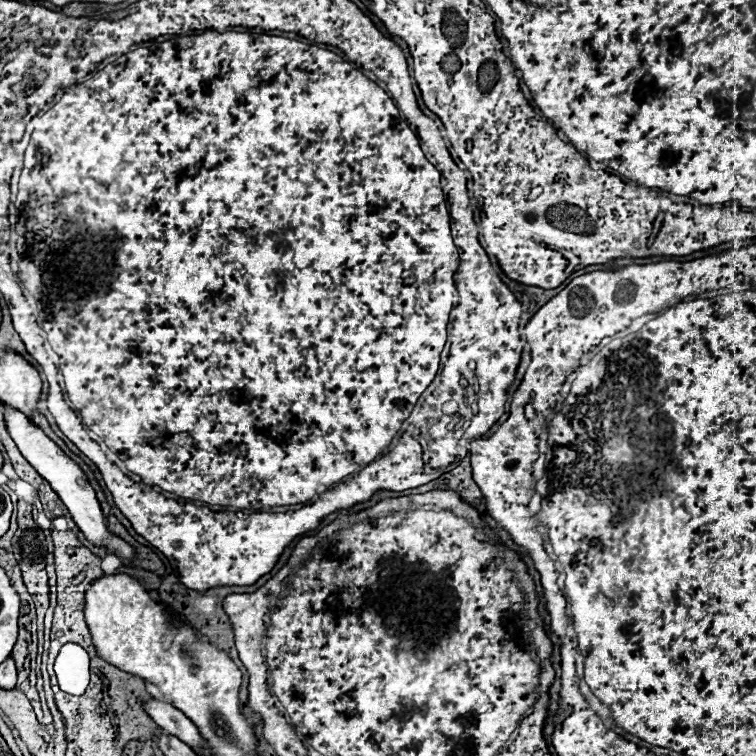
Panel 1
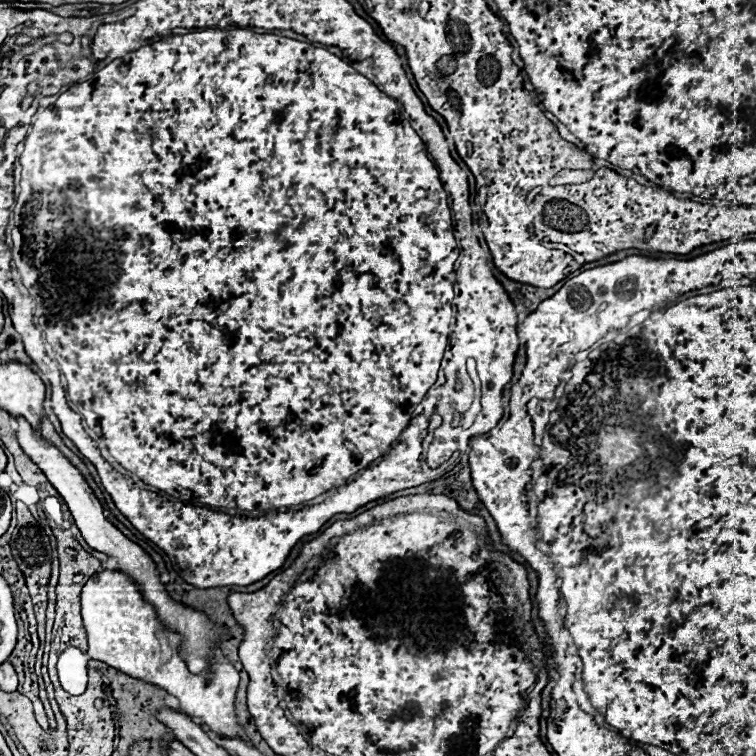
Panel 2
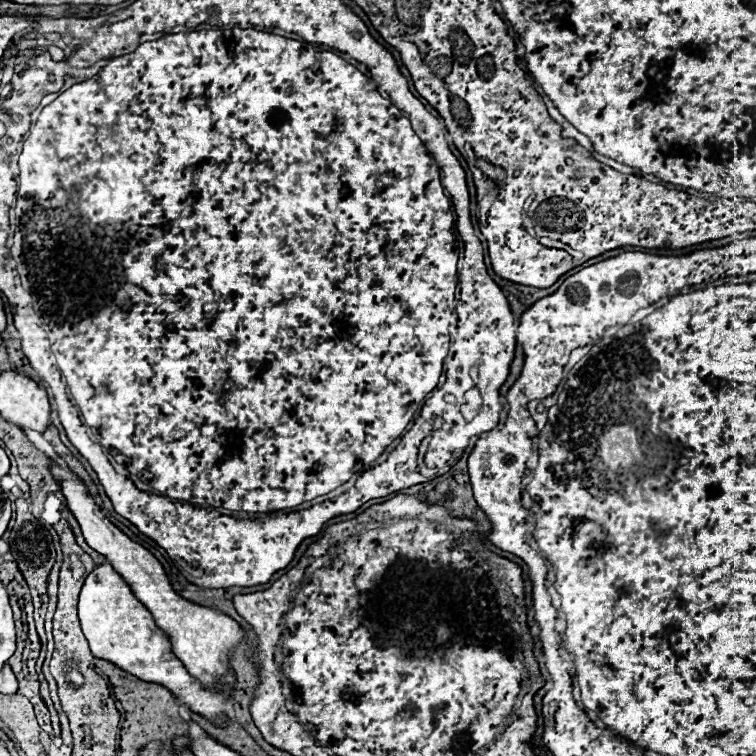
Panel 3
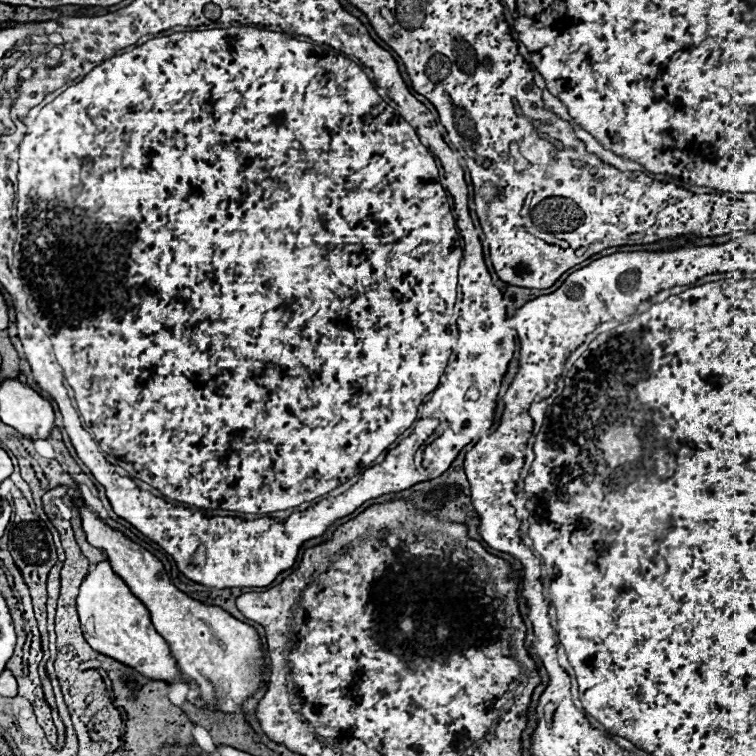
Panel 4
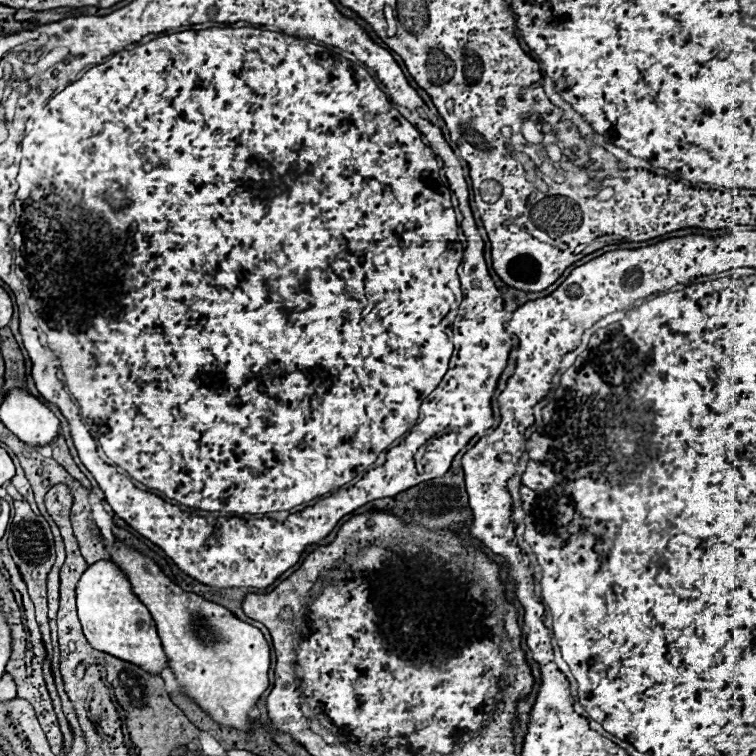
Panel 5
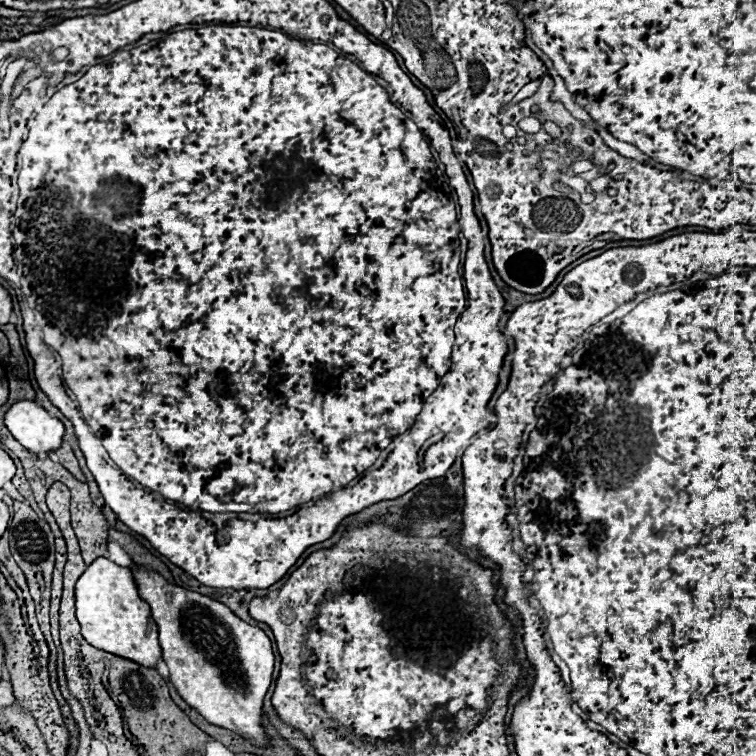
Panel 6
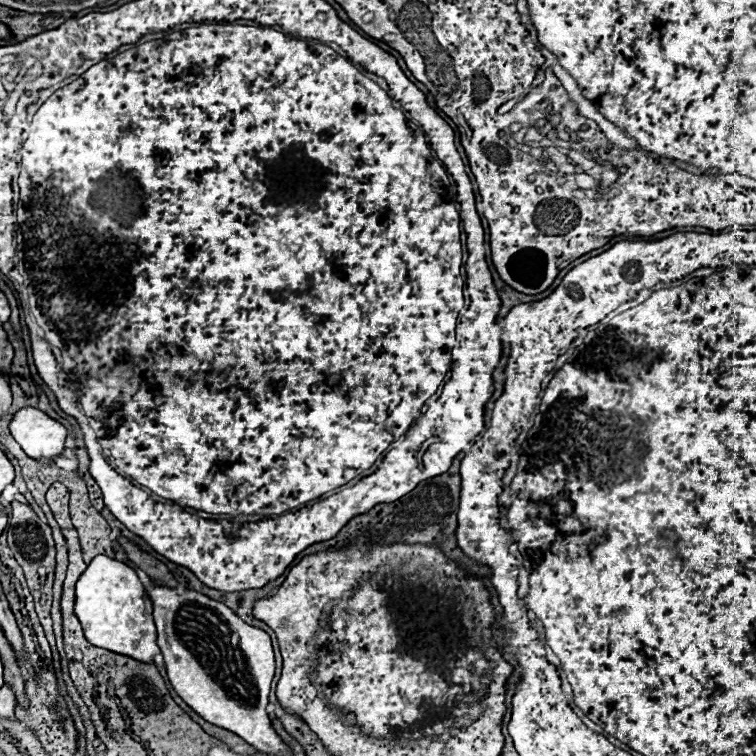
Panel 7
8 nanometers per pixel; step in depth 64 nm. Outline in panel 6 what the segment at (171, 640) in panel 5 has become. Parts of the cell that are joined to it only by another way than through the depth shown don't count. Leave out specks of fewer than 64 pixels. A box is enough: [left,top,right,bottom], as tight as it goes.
[132,566,274,748]

